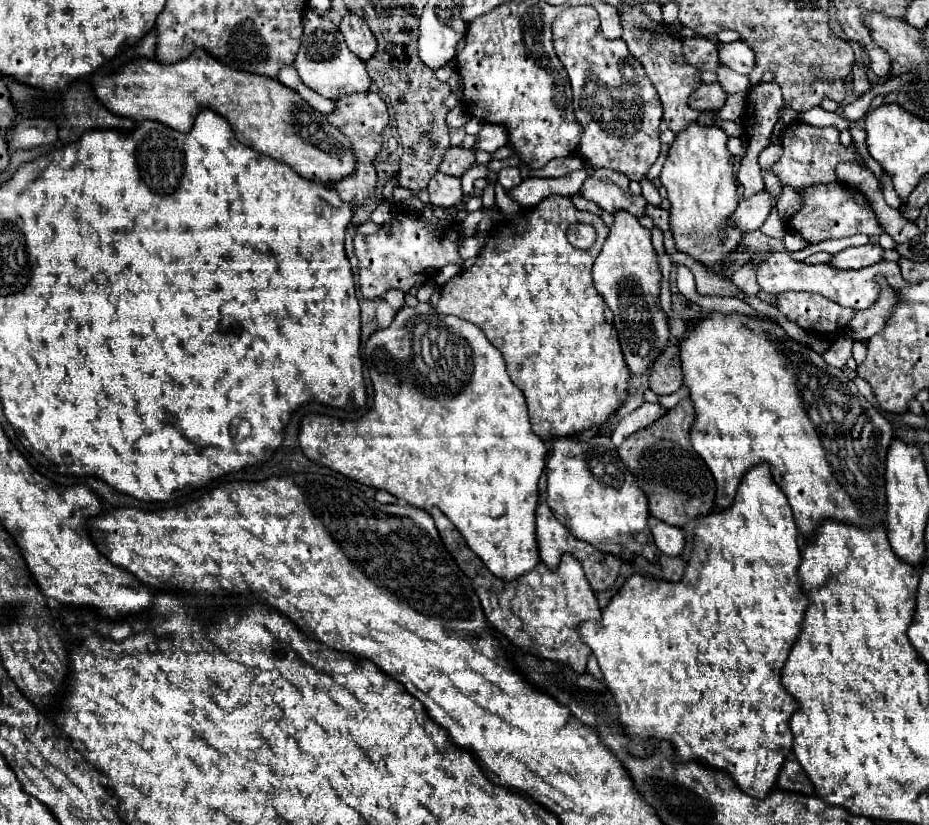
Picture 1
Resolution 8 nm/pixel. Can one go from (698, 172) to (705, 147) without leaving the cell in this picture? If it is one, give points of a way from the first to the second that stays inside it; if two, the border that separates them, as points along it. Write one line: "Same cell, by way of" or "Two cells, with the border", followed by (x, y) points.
Same cell, by way of (700, 172)

